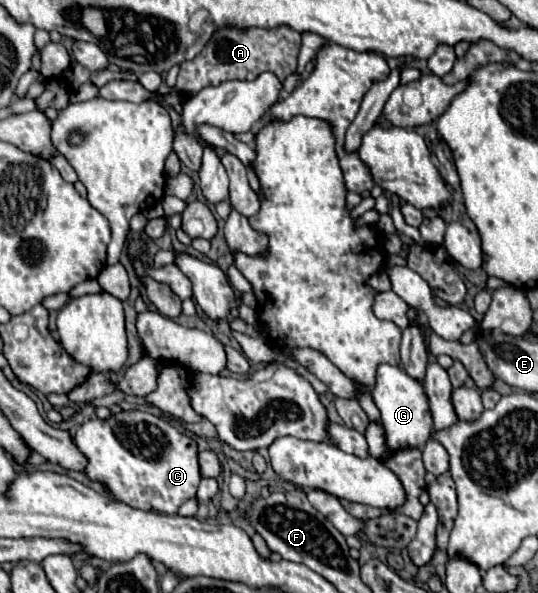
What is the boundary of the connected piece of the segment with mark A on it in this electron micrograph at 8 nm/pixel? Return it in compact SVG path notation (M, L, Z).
M224 26L212 34L210 42L204 46L204 50L194 60L186 60L180 64L176 92L184 94L184 98L192 98L206 86L218 86L218 84L228 82L228 80L256 80L262 72L272 72L278 76L280 82L284 82L296 70L298 50L300 50L300 32L294 32L290 26L242 28L242 30L234 28L234 26Z

